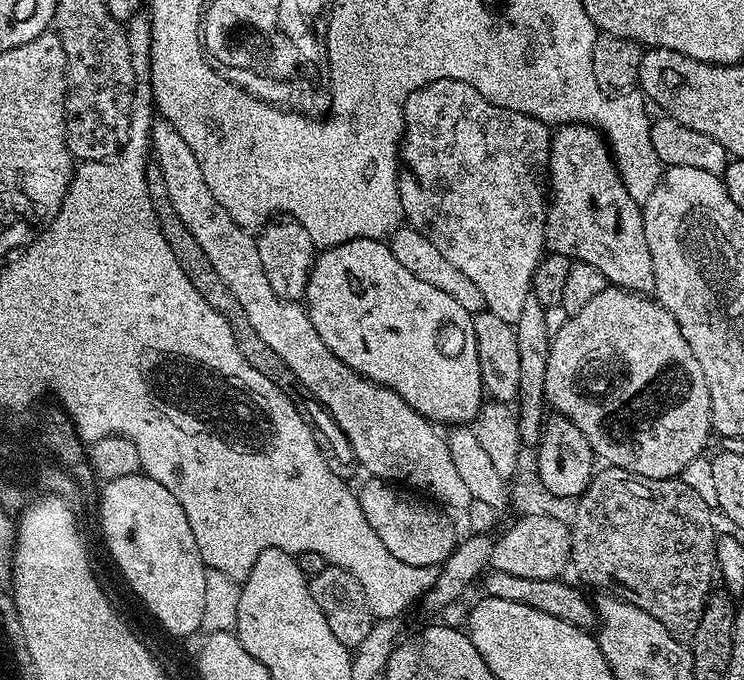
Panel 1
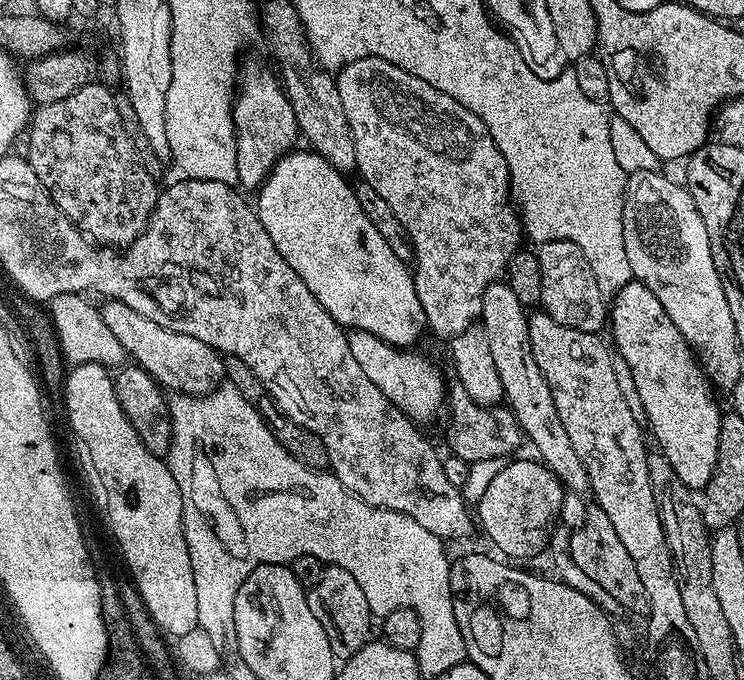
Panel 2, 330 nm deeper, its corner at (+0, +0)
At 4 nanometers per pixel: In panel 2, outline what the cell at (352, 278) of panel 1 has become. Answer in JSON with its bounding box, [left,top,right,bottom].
[254,150,426,349]

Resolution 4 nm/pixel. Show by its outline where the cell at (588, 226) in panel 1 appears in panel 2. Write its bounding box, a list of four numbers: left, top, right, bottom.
[610,279,722,490]

